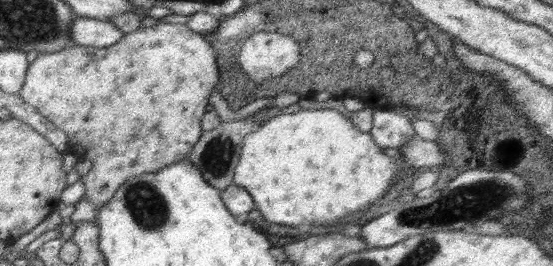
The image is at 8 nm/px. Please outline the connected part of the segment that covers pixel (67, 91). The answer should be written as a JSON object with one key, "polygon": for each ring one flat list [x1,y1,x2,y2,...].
{"polygon":[[158,24,153,27,138,29,136,32,127,33,119,43,113,44,107,48,94,48,91,46,78,46,65,48,61,52,40,54,37,58,28,64,25,84,19,89,18,95,27,104,34,106,45,118,48,118,59,130,65,132,73,152,81,158,87,158,87,146,89,146,89,160,92,161,92,167,84,180,84,196,89,202,95,205,99,210,105,206,115,195,118,188,129,179,133,179,141,174,147,174,162,170,163,167,170,166,171,163,181,162,193,150,193,146,205,132,202,127,202,116,207,114,207,108,211,108,211,96,215,92,221,92,219,84,222,81,223,64,219,64,218,50,207,42,203,37,203,32,194,32,186,24]]}

